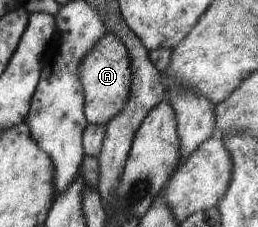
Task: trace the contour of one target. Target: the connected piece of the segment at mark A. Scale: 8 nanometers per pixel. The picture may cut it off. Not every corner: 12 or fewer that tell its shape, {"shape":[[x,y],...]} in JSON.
{"shape":[[106,32],[82,60],[86,120],[107,125],[129,101],[133,66]]}

